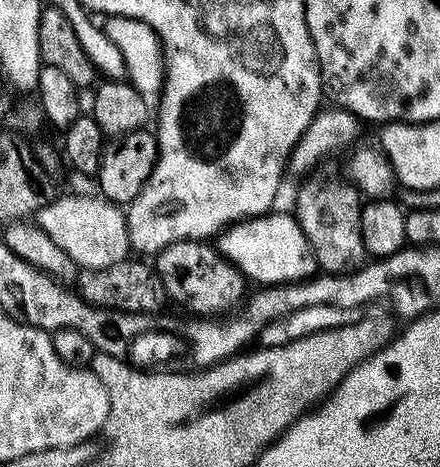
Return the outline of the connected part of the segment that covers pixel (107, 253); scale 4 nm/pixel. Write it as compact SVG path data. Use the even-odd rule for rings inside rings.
M98 194L69 195L59 195L38 211L38 227L44 229L48 238L52 238L52 242L56 242L56 246L60 246L60 250L64 250L64 254L68 254L68 258L72 258L79 269L103 268L127 259L132 249L126 229L125 211Z

